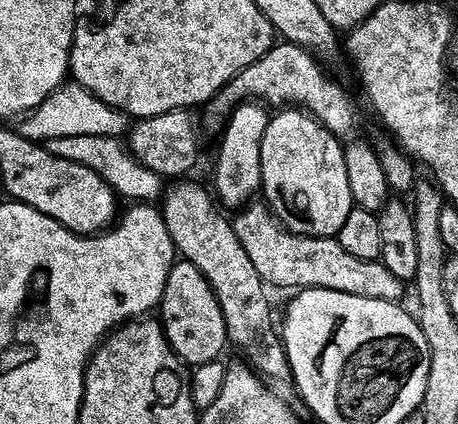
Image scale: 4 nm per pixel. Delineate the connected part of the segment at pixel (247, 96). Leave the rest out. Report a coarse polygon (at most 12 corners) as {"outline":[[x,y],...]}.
{"outline":[[274,43],[204,105],[220,133],[238,104],[303,106],[334,136],[353,100],[310,49]]}

